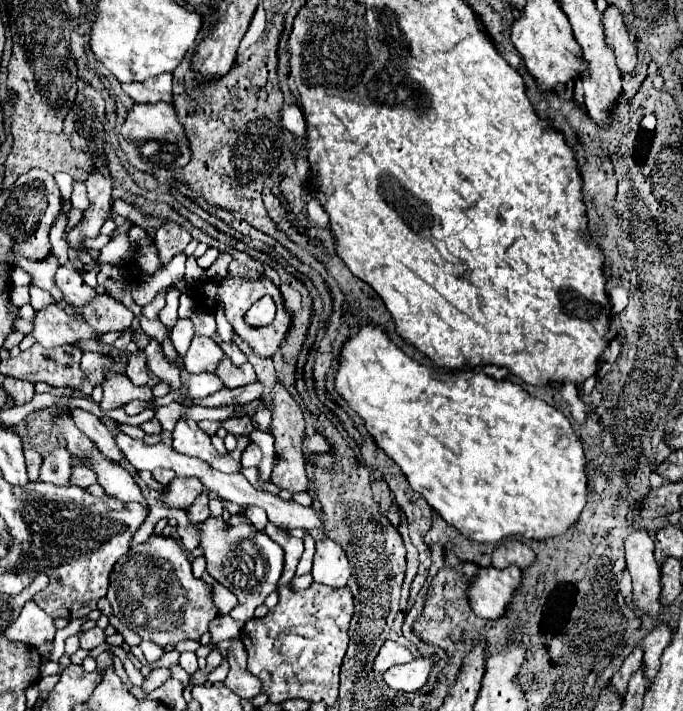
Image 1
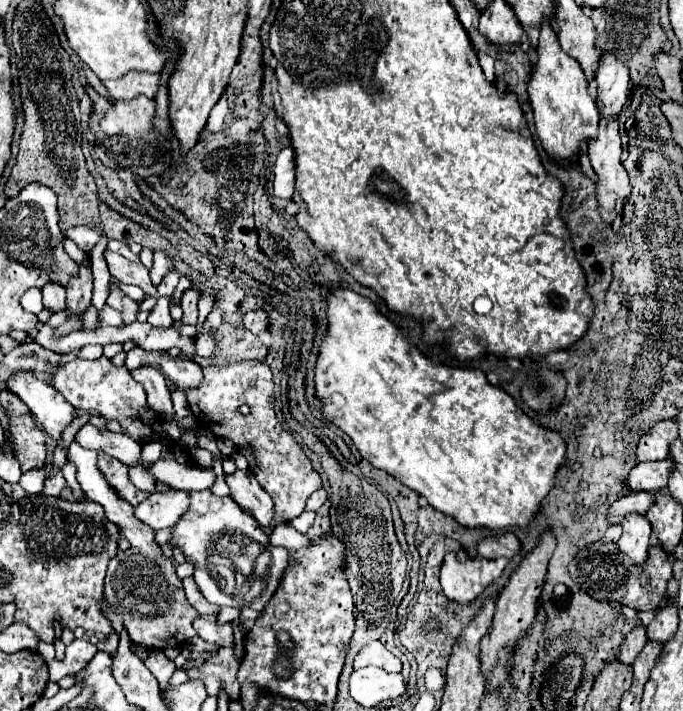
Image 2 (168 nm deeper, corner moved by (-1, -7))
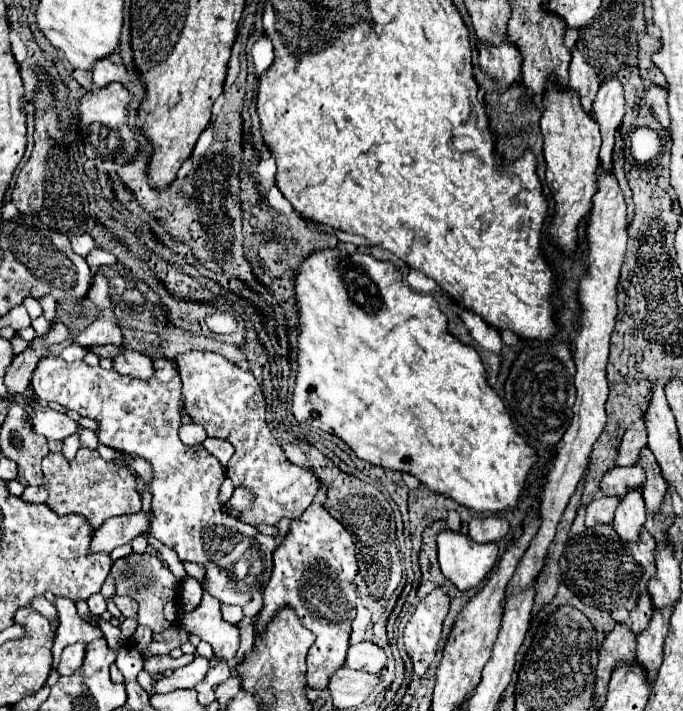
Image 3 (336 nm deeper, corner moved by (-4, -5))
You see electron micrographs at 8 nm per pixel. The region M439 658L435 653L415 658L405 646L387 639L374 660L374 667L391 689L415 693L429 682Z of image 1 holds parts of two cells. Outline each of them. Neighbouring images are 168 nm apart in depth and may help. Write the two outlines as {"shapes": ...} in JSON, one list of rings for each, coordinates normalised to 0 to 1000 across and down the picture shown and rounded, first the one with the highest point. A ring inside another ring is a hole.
{"shapes":[[[[567,899],[548,928],[548,938],[551,947],[558,951],[570,940],[578,935],[597,934],[605,928],[608,928],[608,923],[600,914],[587,906],[581,906],[581,903],[575,903],[575,900]]],[[[637,918],[631,923],[613,923],[597,934],[578,935],[570,940],[558,951],[572,969],[592,976],[608,975],[628,959],[631,942],[643,931],[643,925]]]]}

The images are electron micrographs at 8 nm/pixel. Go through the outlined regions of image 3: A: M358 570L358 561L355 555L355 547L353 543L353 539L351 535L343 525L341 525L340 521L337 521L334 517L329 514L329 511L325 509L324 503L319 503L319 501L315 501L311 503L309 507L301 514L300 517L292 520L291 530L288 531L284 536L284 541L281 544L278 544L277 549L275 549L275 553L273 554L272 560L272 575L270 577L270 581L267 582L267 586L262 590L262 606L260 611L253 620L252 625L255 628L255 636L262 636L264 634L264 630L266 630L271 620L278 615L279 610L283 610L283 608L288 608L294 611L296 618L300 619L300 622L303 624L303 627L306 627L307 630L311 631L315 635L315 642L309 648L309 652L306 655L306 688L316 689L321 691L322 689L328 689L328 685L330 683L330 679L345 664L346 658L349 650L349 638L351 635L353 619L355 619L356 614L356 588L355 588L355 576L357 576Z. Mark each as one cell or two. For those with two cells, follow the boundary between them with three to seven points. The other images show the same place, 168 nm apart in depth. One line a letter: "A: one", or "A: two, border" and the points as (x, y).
A: one

